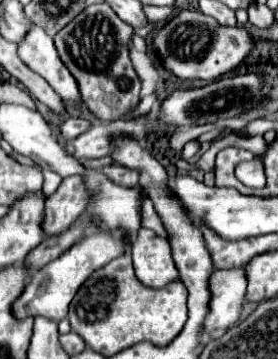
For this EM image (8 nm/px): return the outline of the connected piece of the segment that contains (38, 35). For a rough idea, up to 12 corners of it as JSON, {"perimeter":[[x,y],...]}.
{"perimeter":[[42,27],[18,55],[66,103],[80,103],[78,85]]}

